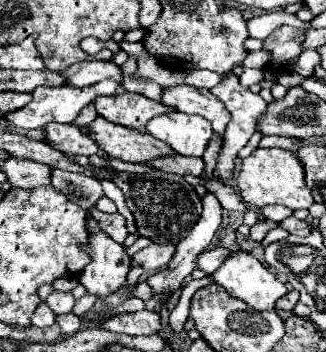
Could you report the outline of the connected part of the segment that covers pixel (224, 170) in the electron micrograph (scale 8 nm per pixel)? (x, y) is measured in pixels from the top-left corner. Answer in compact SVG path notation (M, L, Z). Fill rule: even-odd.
M228 73L220 85L216 85L216 87L210 89L210 93L216 95L216 97L226 105L226 109L228 109L230 115L232 115L232 123L228 123L228 127L226 127L224 145L222 145L222 151L220 151L220 155L218 155L218 163L216 163L216 169L214 169L214 179L220 181L220 183L228 183L228 181L232 179L232 175L234 175L238 151L248 143L248 139L250 139L252 133L256 131L256 125L258 125L260 117L266 113L268 103L266 103L260 95L244 89L244 87L238 83L238 77L236 77L234 73Z

